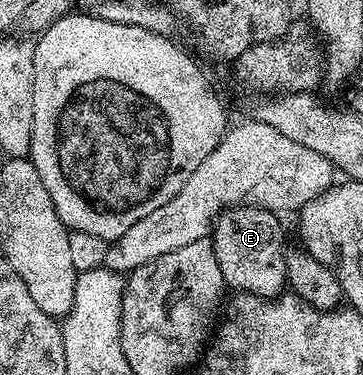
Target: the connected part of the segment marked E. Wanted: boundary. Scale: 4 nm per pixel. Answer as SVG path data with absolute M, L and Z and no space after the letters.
M251 205L229 207L216 216L210 240L224 282L233 292L275 299L285 290L288 282L284 256L286 242L280 219L281 216L275 211Z

